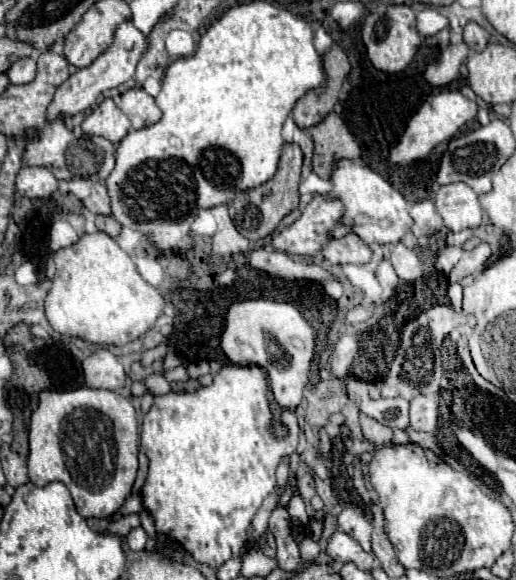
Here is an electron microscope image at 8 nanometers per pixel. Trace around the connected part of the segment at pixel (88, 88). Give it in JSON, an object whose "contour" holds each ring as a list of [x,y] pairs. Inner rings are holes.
{"contour":[[[125,20],[119,24],[119,28],[115,30],[115,38],[111,42],[111,46],[87,68],[75,72],[69,76],[69,80],[65,84],[61,84],[61,88],[55,92],[55,98],[51,102],[49,108],[49,116],[51,118],[59,118],[59,116],[73,116],[77,112],[83,112],[87,108],[91,108],[95,104],[95,100],[99,98],[101,92],[111,90],[123,82],[127,82],[133,74],[135,68],[141,60],[141,56],[149,50],[149,36],[143,34],[141,30],[137,30],[133,26],[131,20]]]}

